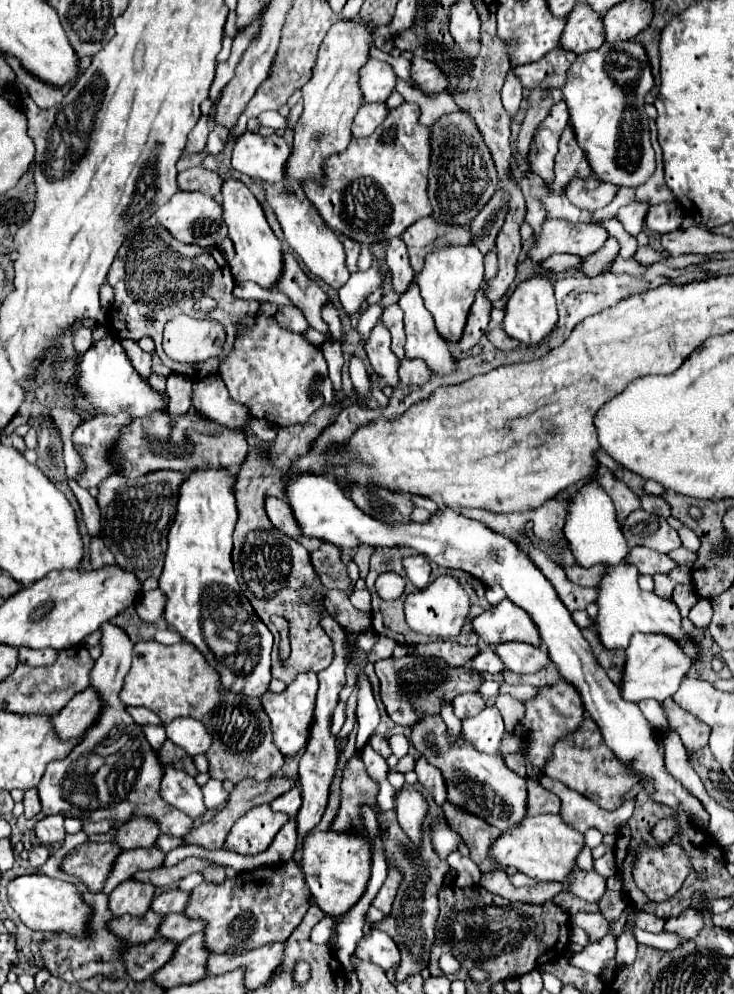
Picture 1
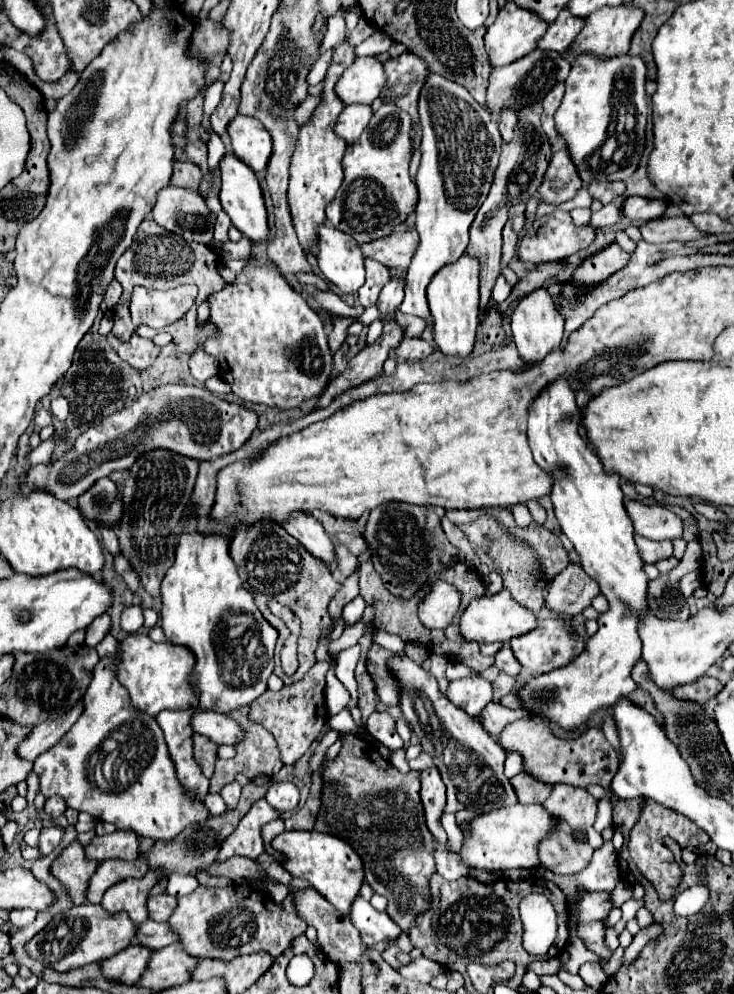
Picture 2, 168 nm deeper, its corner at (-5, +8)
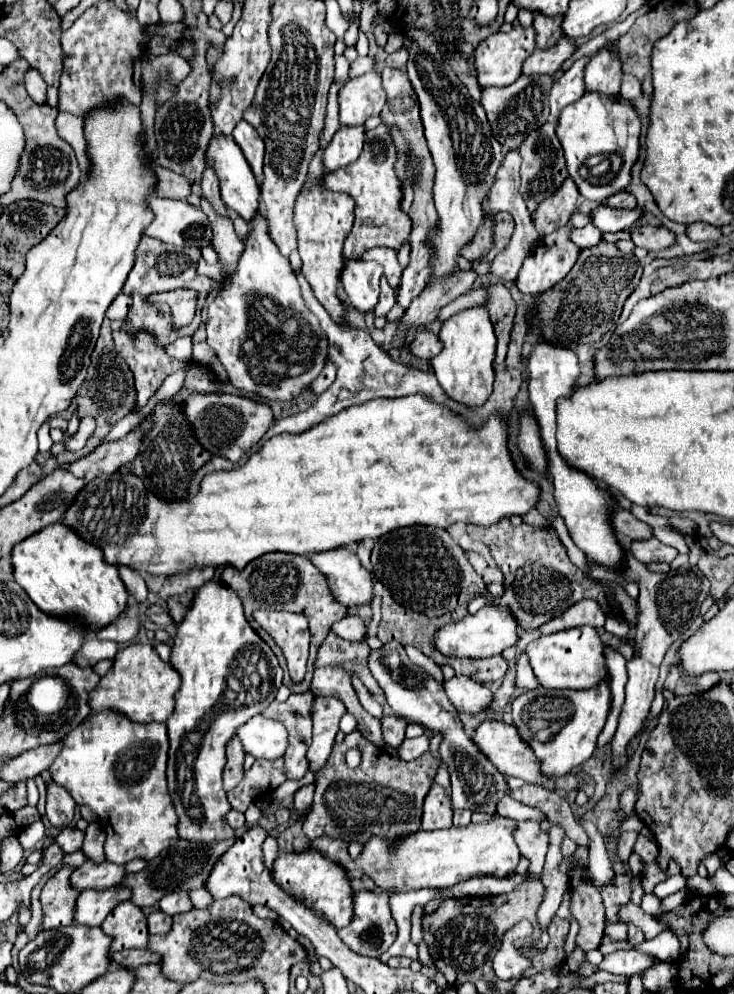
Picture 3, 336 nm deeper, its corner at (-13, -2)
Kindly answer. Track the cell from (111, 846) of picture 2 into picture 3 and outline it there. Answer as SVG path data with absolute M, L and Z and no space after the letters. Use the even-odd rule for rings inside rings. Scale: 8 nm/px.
M103 861L103 863L83 863L81 867L77 867L71 875L71 885L77 889L107 889L113 885L119 885L125 879L125 867L111 863L111 861Z

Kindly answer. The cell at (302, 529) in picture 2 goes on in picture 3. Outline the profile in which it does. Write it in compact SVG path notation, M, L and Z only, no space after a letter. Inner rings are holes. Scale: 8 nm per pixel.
M335 547L311 555L311 563L327 577L329 589L345 607L367 605L371 601L371 575L347 547Z

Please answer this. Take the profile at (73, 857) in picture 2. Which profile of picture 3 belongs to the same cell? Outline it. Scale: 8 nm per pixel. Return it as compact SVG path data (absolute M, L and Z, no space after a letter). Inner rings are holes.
M63 865L43 887L41 903L43 903L43 929L59 929L73 923L75 901L81 891L71 887L73 865Z

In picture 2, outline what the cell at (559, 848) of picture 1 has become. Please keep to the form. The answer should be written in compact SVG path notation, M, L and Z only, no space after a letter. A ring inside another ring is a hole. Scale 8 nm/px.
M509 805L491 813L481 813L461 825L463 845L459 849L459 863L469 869L505 871L505 869L531 869L539 865L537 845L555 827L553 817L543 805Z

